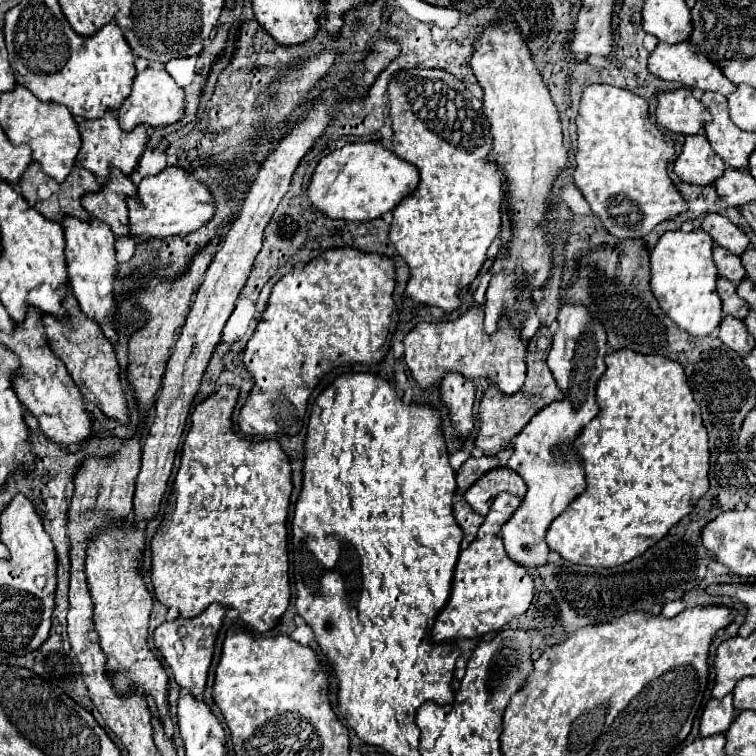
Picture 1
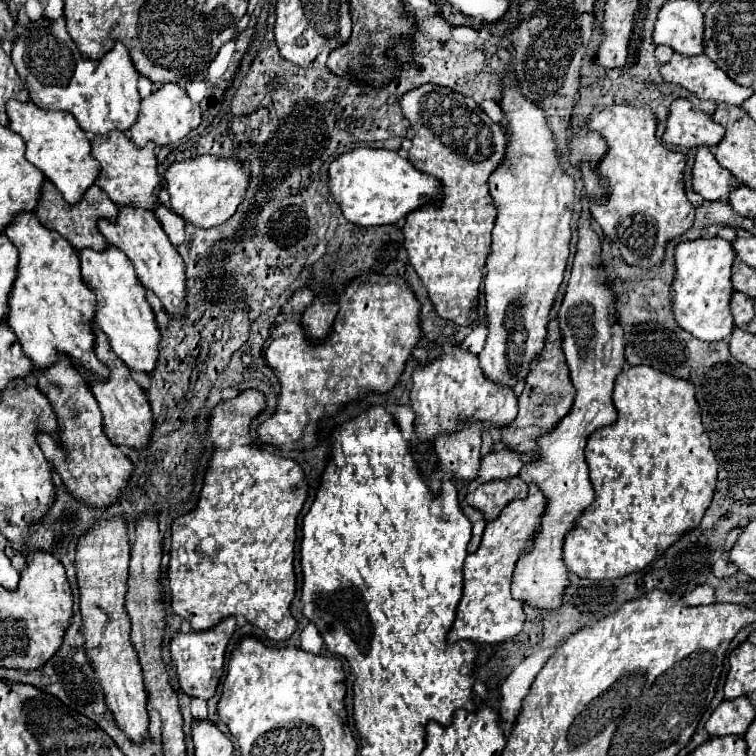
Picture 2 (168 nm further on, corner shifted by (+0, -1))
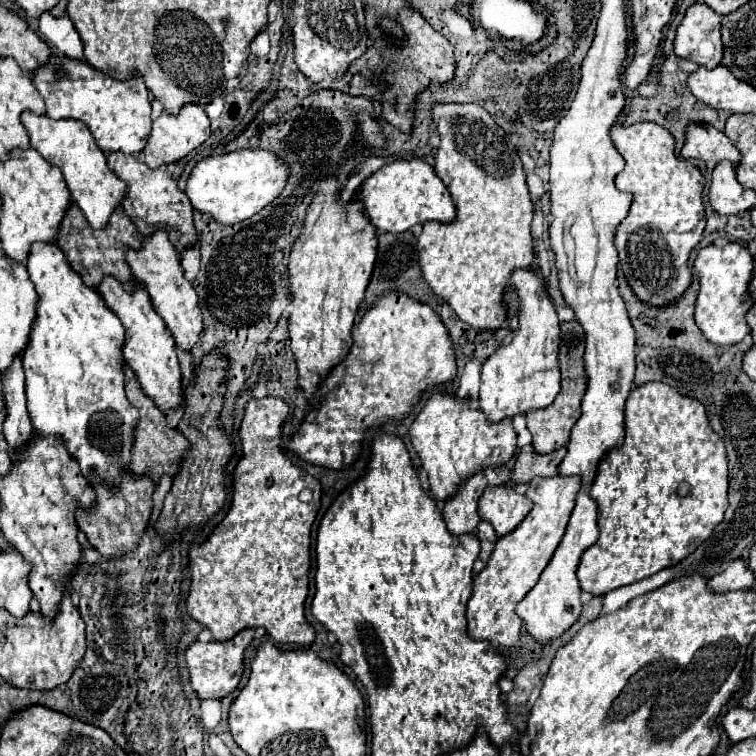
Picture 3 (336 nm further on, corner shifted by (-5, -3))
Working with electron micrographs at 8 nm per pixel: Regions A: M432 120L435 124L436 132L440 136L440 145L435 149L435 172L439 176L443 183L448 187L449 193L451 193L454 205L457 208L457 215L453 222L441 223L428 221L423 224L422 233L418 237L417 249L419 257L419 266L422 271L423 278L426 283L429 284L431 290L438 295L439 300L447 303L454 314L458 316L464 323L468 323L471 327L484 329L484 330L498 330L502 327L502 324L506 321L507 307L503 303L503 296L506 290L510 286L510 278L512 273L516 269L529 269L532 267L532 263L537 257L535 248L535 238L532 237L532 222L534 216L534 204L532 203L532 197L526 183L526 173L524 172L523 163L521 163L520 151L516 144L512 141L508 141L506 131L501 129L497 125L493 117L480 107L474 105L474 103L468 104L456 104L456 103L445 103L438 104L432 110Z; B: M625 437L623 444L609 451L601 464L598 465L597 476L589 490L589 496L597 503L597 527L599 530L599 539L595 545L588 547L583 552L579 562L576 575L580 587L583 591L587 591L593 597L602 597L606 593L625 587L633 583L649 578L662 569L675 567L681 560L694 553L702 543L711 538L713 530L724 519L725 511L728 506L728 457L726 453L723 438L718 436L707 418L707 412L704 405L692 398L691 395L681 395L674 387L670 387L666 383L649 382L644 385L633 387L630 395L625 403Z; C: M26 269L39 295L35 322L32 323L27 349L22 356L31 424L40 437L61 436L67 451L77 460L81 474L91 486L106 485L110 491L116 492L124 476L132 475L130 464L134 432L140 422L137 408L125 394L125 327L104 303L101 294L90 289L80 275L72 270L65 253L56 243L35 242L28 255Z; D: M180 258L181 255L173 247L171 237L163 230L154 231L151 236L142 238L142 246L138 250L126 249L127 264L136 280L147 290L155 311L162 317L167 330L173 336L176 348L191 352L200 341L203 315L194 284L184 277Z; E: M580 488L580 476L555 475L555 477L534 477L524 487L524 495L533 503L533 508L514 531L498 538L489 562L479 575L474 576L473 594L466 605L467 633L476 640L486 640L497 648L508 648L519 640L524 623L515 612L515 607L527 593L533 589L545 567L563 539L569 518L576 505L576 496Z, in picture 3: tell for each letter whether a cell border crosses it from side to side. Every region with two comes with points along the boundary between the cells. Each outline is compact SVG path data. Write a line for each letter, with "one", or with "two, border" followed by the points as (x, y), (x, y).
A: one
B: one
C: one
D: one
E: one

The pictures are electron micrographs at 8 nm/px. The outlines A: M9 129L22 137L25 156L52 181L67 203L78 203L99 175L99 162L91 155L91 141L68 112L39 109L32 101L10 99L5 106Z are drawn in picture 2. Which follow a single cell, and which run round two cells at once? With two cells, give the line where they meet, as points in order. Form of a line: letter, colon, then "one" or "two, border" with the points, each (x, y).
A: one

